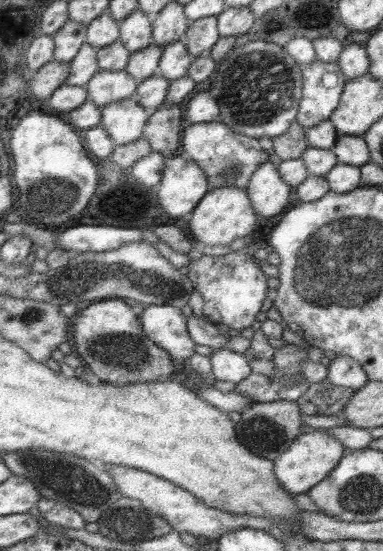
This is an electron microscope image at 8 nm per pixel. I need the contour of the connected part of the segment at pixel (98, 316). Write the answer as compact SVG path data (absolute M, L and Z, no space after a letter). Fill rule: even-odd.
M119 298L97 300L78 312L73 319L73 340L86 368L101 381L125 385L173 378L175 362L164 348L148 338L133 307Z

